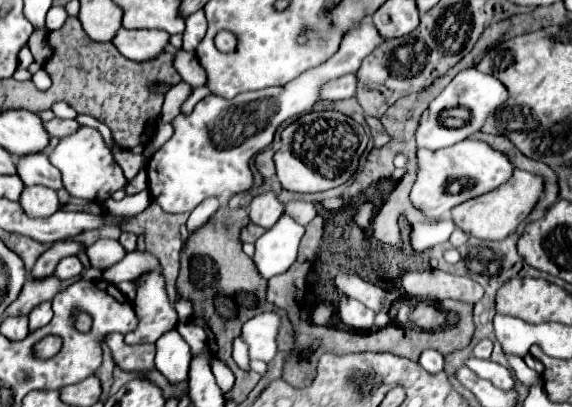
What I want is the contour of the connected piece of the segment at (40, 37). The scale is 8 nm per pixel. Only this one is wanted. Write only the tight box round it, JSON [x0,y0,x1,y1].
[28,30,50,66]

